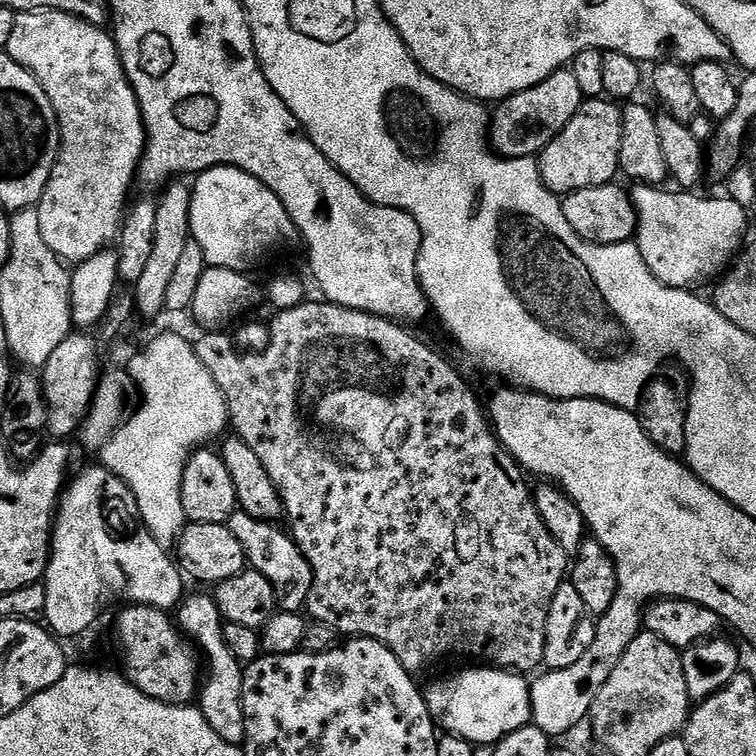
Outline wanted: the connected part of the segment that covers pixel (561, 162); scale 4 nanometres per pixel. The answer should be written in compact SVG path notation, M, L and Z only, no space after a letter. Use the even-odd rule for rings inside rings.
M588 98L570 118L566 130L550 142L538 157L540 173L550 191L563 198L590 186L613 183L620 172L622 108L607 98Z

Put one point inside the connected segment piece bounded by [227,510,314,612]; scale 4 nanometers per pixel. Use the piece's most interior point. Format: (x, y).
(269, 551)

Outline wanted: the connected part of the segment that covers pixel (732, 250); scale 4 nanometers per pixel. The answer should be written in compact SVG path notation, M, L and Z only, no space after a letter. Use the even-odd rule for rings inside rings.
M654 184L635 185L634 243L644 255L654 278L671 288L699 289L700 280L715 281L716 272L723 273L741 251L740 239L748 232L749 209L741 208L738 202L729 198L699 200L692 190L660 191L664 190Z

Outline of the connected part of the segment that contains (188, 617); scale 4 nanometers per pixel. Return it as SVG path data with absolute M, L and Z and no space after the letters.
M189 595L179 605L178 613L180 612L180 620L178 616L178 627L185 637L196 645L197 649L202 653L203 659L206 661L206 675L203 677L202 687L198 693L199 710L206 718L206 722L210 722L210 726L214 729L214 734L218 734L218 738L226 738L226 742L230 742L231 744L243 745L246 738L246 714L242 706L244 668L240 660L234 658L234 654L230 654L230 646L226 646L226 638L224 637L224 625L226 621L216 605L215 595L191 596Z

